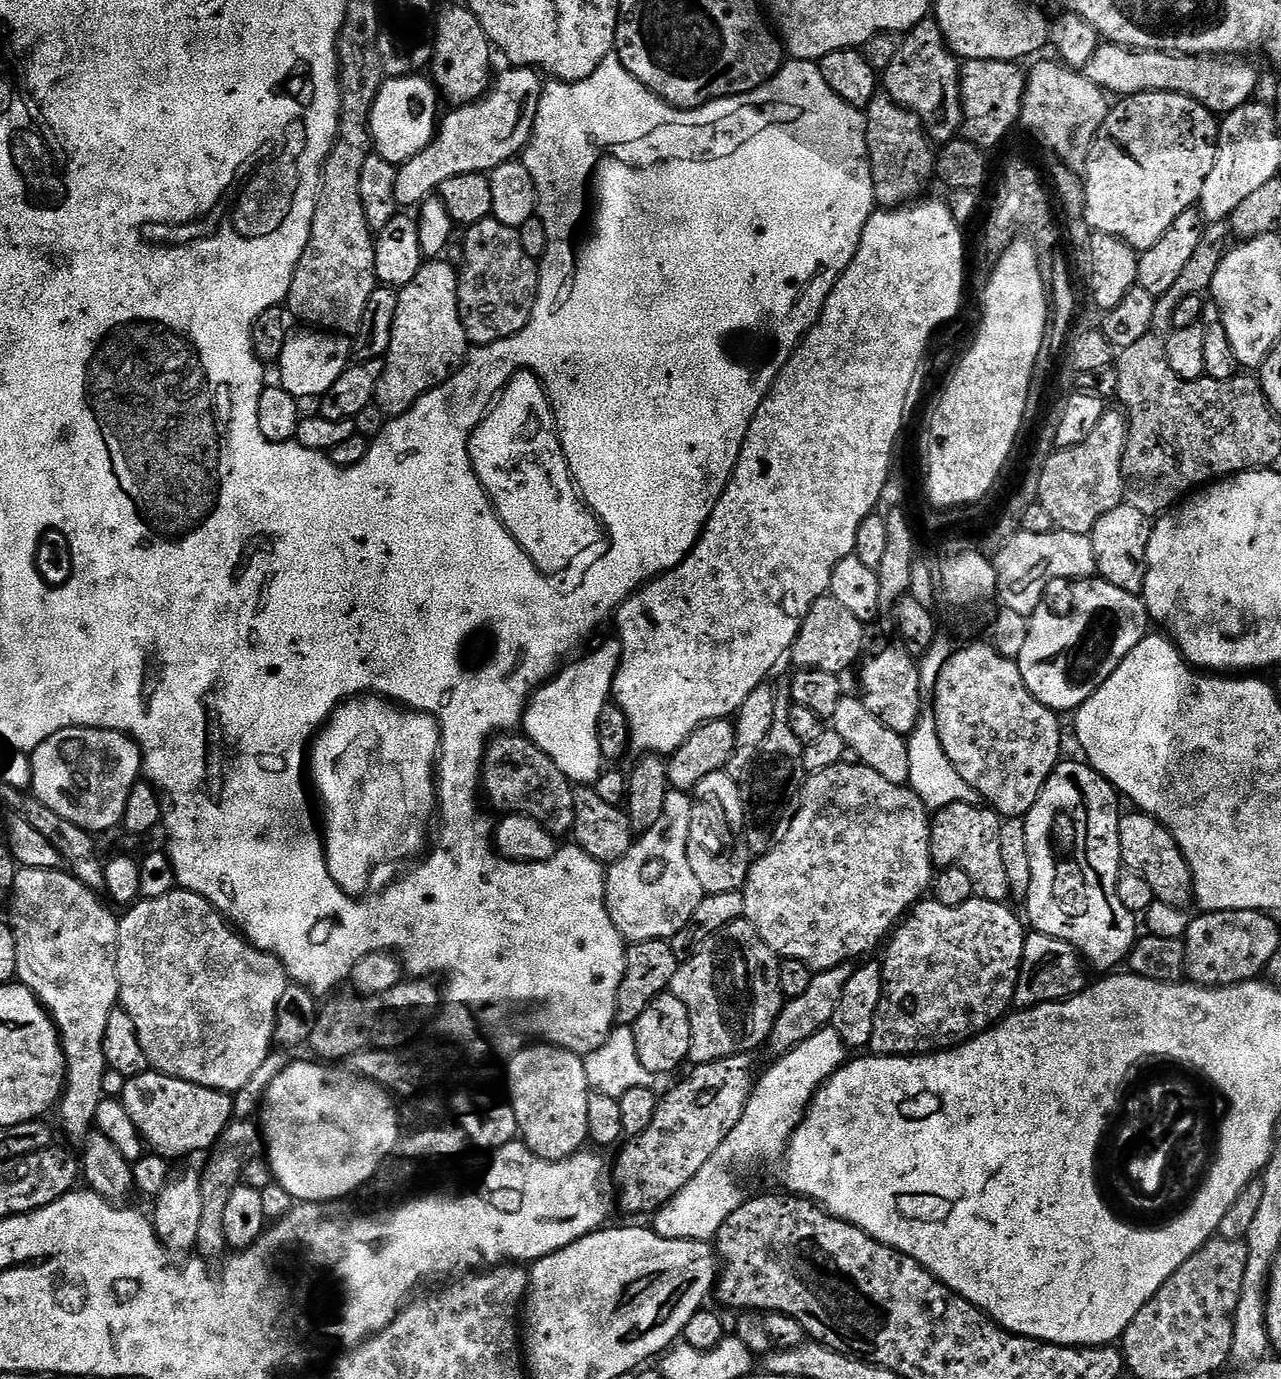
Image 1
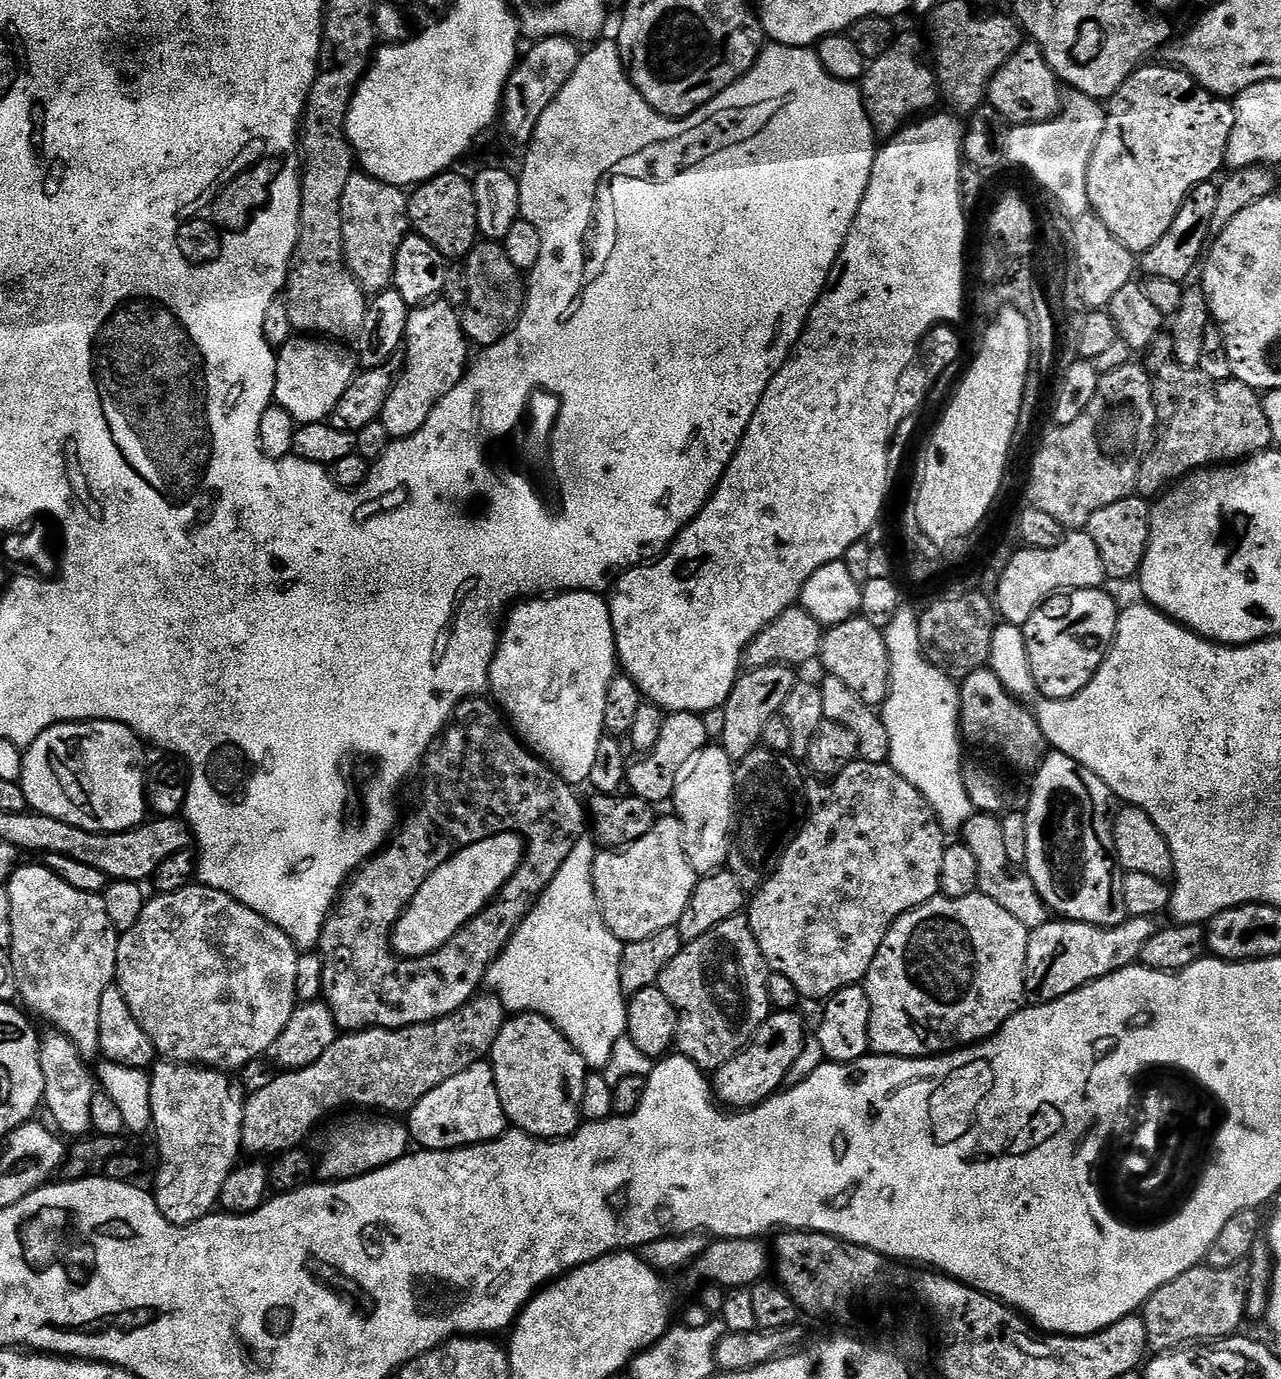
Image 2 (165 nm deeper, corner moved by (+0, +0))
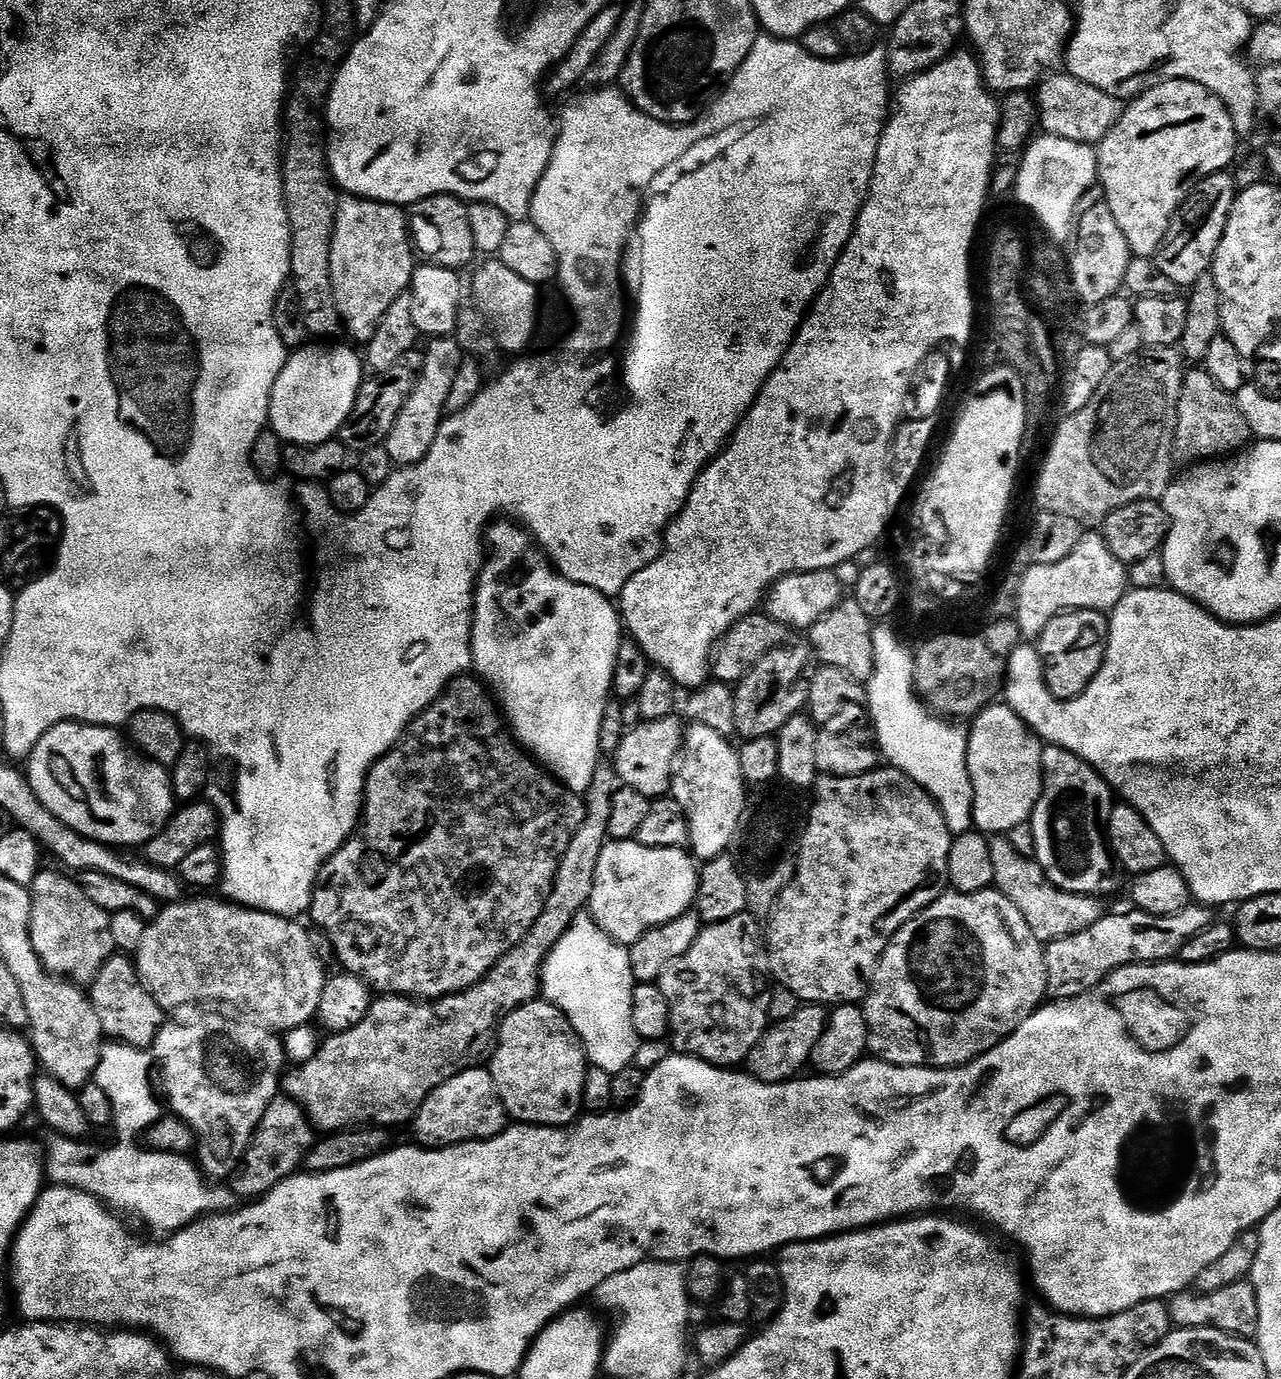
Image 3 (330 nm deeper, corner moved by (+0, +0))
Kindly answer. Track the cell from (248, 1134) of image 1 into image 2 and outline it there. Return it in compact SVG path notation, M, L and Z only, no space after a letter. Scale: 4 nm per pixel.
M494 994L477 995L458 1012L429 1024L409 1028L363 1028L360 1032L340 1034L334 1044L316 1062L302 1069L281 1071L273 1075L268 1086L251 1093L244 1101L241 1149L252 1158L271 1158L291 1148L299 1148L304 1139L331 1112L353 1104L356 1110L379 1110L384 1114L407 1114L434 1086L442 1086L446 1078L462 1074L470 1066L481 1063L491 1053L506 1019L504 1003Z

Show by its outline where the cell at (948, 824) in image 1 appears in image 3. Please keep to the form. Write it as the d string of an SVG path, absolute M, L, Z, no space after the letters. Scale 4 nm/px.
M1000 834L989 839L988 846L995 891L1001 892L1006 898L1010 898L1010 902L1014 902L1014 906L1018 906L1022 918L1026 918L1026 926L1030 926L1037 940L1047 942L1073 936L1094 926L1094 922L1098 922L1106 915L1103 899L1070 894L1054 886L1035 859L1018 854L1018 850L1010 846L1007 835Z

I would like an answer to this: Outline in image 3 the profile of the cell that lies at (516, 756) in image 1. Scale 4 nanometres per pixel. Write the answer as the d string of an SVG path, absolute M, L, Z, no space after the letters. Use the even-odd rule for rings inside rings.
M465 674L448 683L448 687L444 689L440 697L428 707L420 716L413 720L410 727L404 731L403 739L396 747L391 748L387 754L377 762L377 764L368 772L368 780L364 784L364 811L360 817L359 825L355 832L339 850L320 867L320 873L316 875L316 886L312 890L312 906L310 909L310 917L317 929L327 935L328 941L332 944L332 950L335 959L340 959L340 964L345 973L357 976L363 980L365 984L371 988L376 994L387 994L389 996L406 996L413 1000L441 1000L444 996L453 996L462 990L466 990L470 986L474 986L482 978L488 976L488 972L494 965L501 960L505 952L508 952L514 946L524 940L526 934L534 926L534 922L542 914L542 910L548 901L548 895L552 892L552 883L556 877L556 871L560 865L560 860L566 854L566 846L570 846L570 842L574 838L574 834L578 834L578 826L582 826L584 821L584 800L577 793L571 792L565 788L559 780L553 778L541 765L537 764L533 757L523 751L515 739L510 735L509 729L506 727L505 721L502 719L501 713L498 711L497 705L494 703L493 697L490 695L489 689L485 687L479 679L473 678L471 675ZM475 868L489 868L492 871L492 877L485 882L481 888L476 888L473 892L464 892L464 879L471 874Z

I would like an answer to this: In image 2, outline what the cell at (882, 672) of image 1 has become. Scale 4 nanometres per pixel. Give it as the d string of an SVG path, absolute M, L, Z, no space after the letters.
M853 618L838 626L827 629L820 644L819 663L824 663L824 672L829 676L842 678L862 702L873 706L883 705L890 690L890 654L886 650L884 633L870 626L863 618Z

